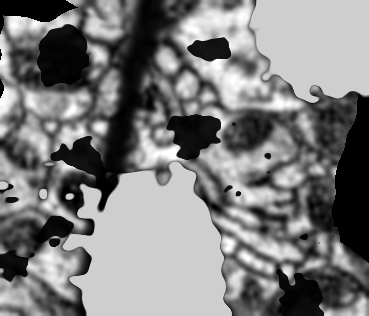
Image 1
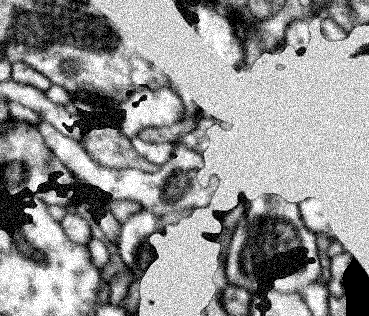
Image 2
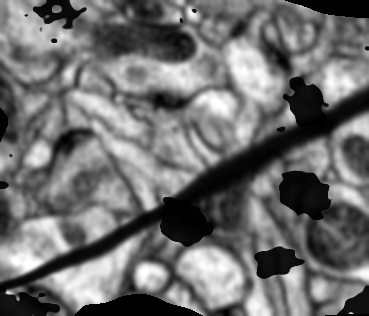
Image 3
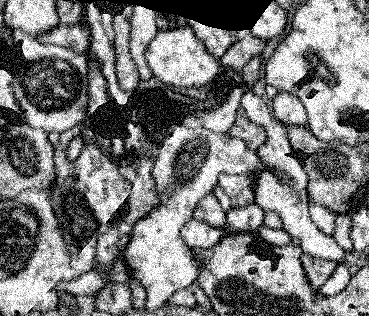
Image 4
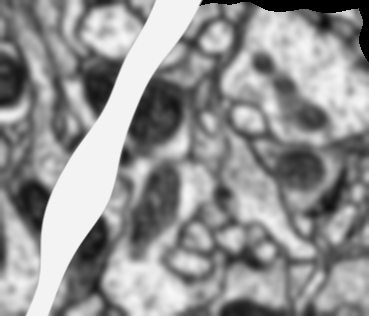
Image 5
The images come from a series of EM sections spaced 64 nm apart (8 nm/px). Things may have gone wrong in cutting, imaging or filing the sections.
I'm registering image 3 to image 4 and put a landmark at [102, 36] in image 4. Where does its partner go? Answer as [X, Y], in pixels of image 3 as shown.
[297, 293]

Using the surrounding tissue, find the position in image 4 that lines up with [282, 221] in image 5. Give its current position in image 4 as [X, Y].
[302, 213]

